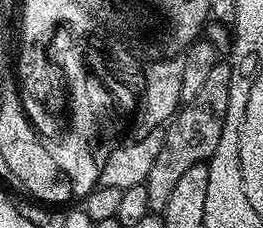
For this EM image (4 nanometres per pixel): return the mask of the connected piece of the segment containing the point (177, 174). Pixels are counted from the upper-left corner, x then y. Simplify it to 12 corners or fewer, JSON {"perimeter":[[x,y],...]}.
{"perimeter":[[221,59],[164,130],[144,185],[167,205],[193,165],[211,158],[229,105]]}

